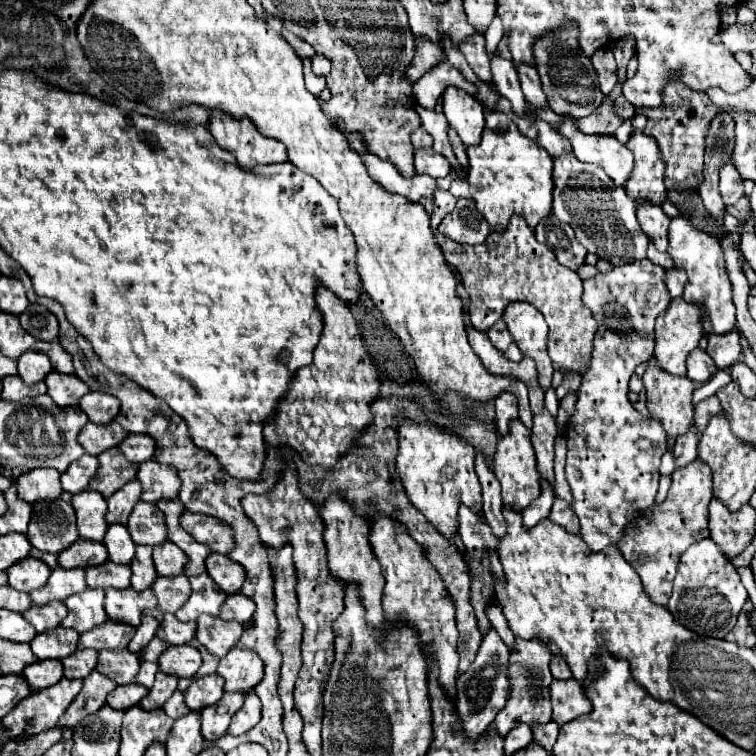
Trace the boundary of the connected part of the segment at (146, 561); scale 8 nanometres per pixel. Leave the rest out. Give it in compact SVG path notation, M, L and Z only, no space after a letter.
M138 545L136 555L130 561L132 569L132 589L144 591L152 587L152 581L158 577L154 565L152 565L152 549L148 545Z

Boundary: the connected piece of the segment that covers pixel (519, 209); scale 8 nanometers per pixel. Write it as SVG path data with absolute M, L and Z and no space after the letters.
M486 113L486 127L481 142L467 147L469 160L468 185L476 209L490 223L494 231L506 229L510 217L522 215L534 229L552 211L552 157L536 145L536 141L522 135L512 119L504 113Z

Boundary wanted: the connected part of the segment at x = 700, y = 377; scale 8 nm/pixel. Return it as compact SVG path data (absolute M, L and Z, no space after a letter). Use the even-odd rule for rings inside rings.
M694 349L688 355L686 367L688 367L688 379L696 383L706 383L716 373L716 365L712 365L712 359L702 349Z

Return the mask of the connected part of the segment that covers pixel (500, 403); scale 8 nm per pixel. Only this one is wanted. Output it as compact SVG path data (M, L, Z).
M502 393L496 399L496 429L500 435L508 435L510 421L518 419L518 403L512 393Z

